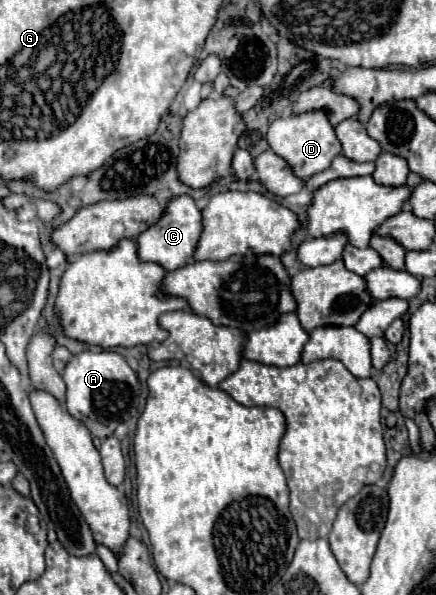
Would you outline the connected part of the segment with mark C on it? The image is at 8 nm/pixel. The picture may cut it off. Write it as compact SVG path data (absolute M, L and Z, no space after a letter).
M178 196L172 198L160 216L160 220L152 226L148 226L140 236L136 236L138 244L138 258L142 262L156 262L164 270L174 270L192 260L192 252L198 244L198 236L202 232L202 218L200 210L196 208L194 200L190 196Z

